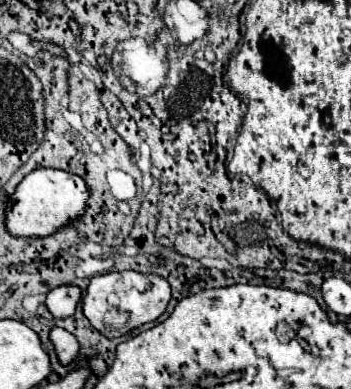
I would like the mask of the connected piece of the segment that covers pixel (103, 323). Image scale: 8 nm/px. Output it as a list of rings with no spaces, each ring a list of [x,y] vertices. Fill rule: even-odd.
[[[121,271],[93,277],[81,304],[83,313],[91,321],[91,325],[97,331],[109,331],[107,339],[113,339],[123,337],[133,329],[155,321],[167,309],[169,299],[171,299],[171,287],[163,277],[143,275],[135,271]]]

